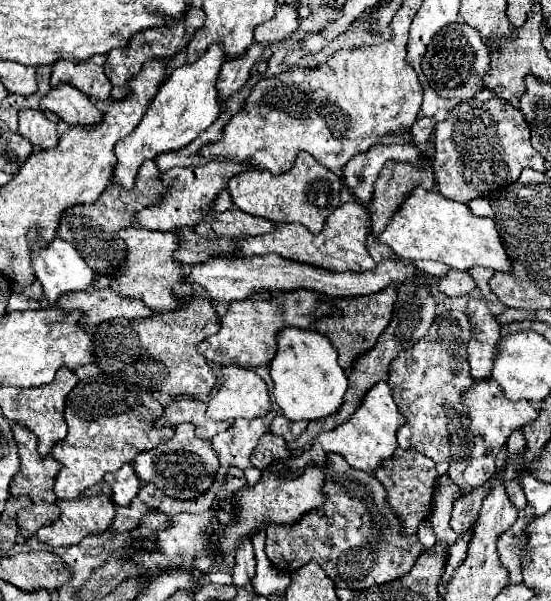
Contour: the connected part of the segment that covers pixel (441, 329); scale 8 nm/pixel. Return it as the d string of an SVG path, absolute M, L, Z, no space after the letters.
M447 311L435 317L427 335L419 339L411 349L401 351L389 367L389 387L399 413L407 423L397 431L401 449L413 447L429 459L441 463L465 461L471 455L471 431L469 411L461 401L461 395L473 385L467 363L467 343L471 341L471 325L465 313Z

